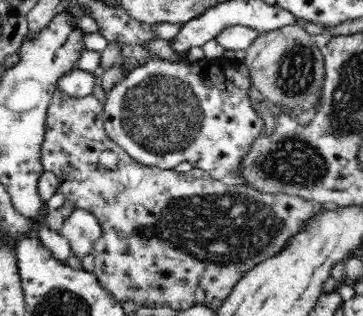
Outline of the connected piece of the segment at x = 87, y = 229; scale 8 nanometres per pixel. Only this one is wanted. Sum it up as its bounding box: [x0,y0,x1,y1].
[59,210,102,258]

